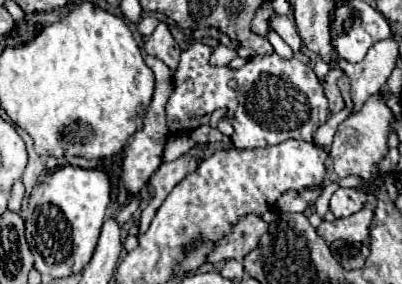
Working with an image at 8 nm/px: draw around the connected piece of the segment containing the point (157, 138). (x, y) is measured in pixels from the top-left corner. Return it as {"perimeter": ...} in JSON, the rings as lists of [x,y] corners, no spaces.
{"perimeter":[[[145,56],[145,64],[153,70],[155,74],[155,92],[151,98],[151,104],[145,110],[143,116],[143,128],[135,132],[131,144],[125,148],[125,160],[123,160],[123,184],[127,188],[127,192],[131,196],[139,194],[139,190],[149,182],[151,174],[159,168],[161,158],[163,158],[163,148],[165,148],[165,140],[169,136],[169,128],[167,128],[167,120],[165,120],[165,104],[169,100],[171,88],[169,88],[169,78],[171,78],[171,70],[157,58],[153,56]]]}

